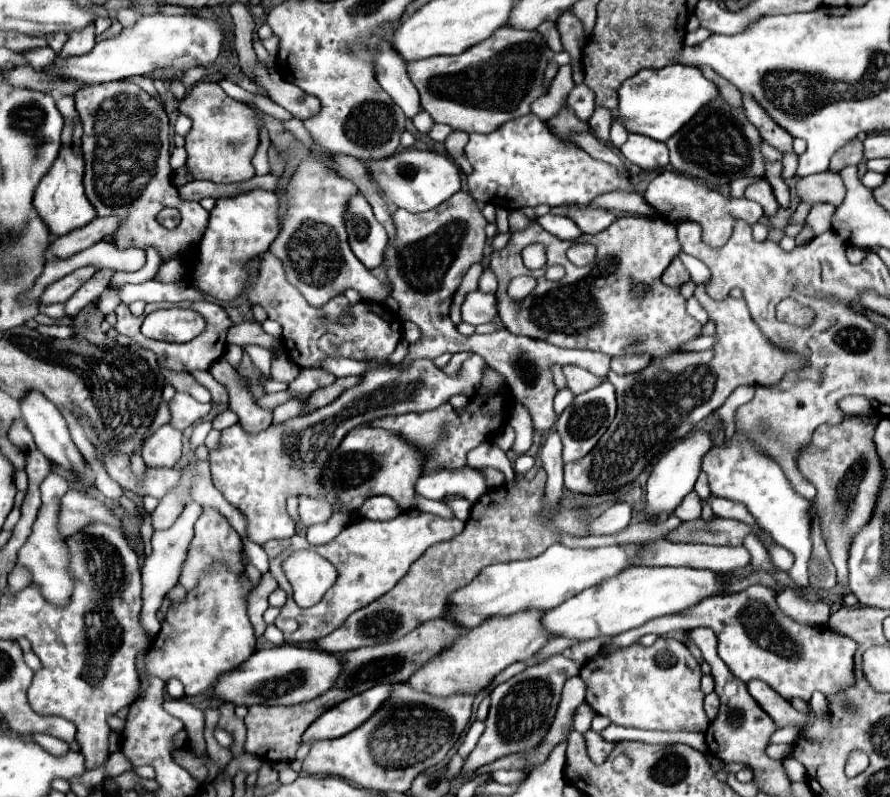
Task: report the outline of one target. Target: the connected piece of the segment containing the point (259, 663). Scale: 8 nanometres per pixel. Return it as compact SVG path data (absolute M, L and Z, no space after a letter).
M280 645L272 649L260 649L242 663L238 669L222 675L212 693L216 699L234 703L234 705L296 705L318 695L324 695L332 687L342 671L342 657L338 653L318 651L310 647Z

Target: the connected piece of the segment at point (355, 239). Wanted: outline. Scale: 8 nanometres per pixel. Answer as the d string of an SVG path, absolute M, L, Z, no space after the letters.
M358 193L346 211L346 229L348 241L354 255L368 267L374 269L384 261L384 249L388 243L384 227L374 219L370 203Z

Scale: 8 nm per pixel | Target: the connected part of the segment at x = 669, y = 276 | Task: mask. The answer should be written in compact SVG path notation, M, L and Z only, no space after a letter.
M676 257L676 259L670 263L670 267L664 271L662 283L670 285L670 287L680 287L680 285L684 285L684 283L688 283L688 281L690 281L690 273L688 273L686 267L682 265L682 261Z

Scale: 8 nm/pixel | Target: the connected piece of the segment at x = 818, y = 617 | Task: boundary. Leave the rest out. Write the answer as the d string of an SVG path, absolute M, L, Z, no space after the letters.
M786 588L782 593L777 594L776 601L780 609L790 615L792 619L800 623L810 623L810 625L826 625L830 619L832 607L824 601L806 601L800 597L792 588Z

